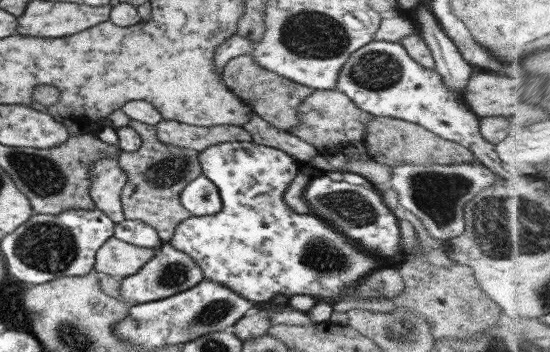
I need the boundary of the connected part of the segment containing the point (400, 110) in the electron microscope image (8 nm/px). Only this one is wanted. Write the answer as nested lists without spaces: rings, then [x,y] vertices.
[[[371,41],[353,51],[337,73],[335,90],[342,92],[357,108],[373,117],[387,117],[413,123],[435,136],[469,149],[476,160],[500,179],[523,176],[519,170],[503,164],[493,144],[481,138],[478,117],[447,89],[435,70],[417,64],[399,42]]]

